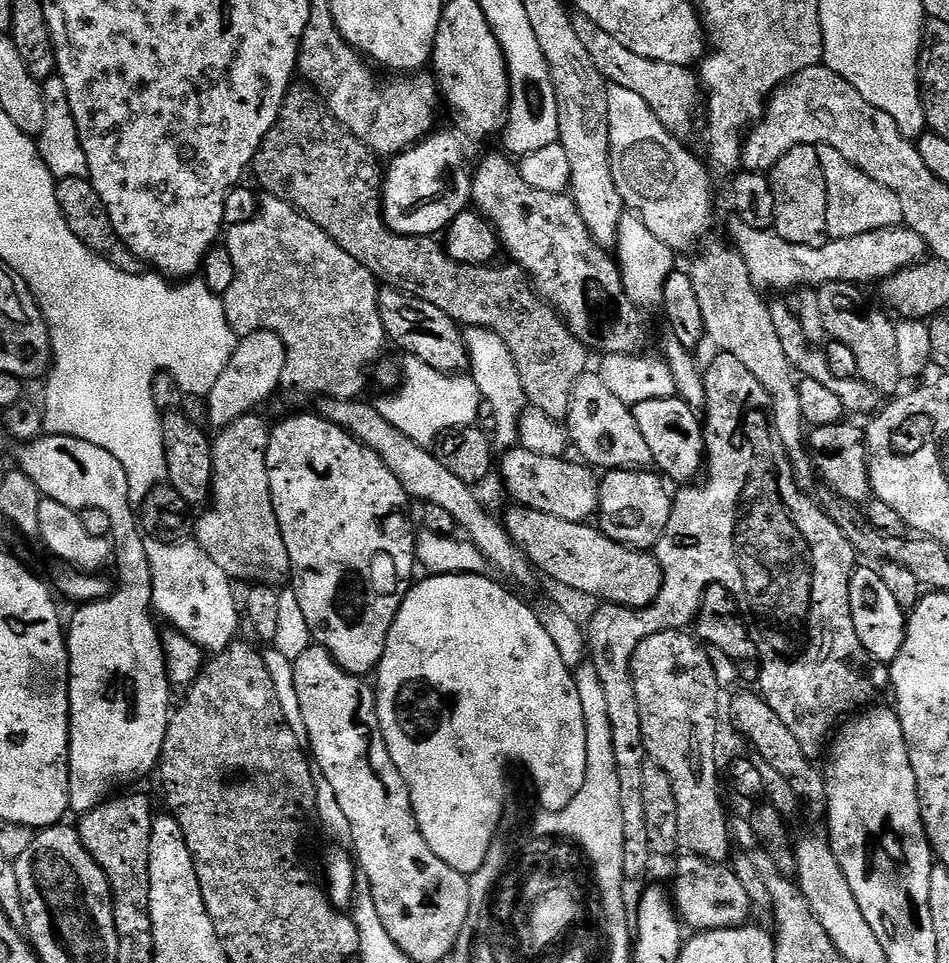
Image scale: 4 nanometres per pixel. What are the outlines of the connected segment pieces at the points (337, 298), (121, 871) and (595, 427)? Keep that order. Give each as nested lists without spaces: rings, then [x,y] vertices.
[[[263,195],[259,199],[258,210],[257,215],[251,220],[229,227],[226,232],[226,240],[228,236],[226,247],[230,258],[234,258],[234,270],[236,271],[236,281],[230,286],[230,290],[226,290],[222,294],[224,309],[226,310],[226,322],[230,322],[233,333],[240,338],[255,332],[273,332],[278,334],[278,338],[282,338],[282,342],[286,346],[286,370],[280,379],[280,388],[283,391],[297,392],[300,396],[316,396],[315,398],[327,398],[329,400],[357,399],[361,395],[360,391],[368,384],[368,376],[370,380],[370,369],[381,359],[381,357],[379,358],[380,351],[383,350],[384,344],[386,345],[382,314],[380,313],[381,285],[376,277],[370,274],[370,270],[366,270],[354,258],[350,258],[350,254],[346,254],[346,250],[342,250],[321,227],[310,222],[285,200],[279,199],[277,196]]]
[[[120,794],[115,798],[109,798],[105,800],[104,803],[98,805],[94,810],[83,813],[83,815],[79,817],[80,824],[78,823],[78,831],[80,834],[80,840],[86,846],[86,850],[94,858],[94,862],[98,862],[100,869],[108,875],[108,882],[112,886],[112,909],[116,915],[116,931],[122,934],[125,941],[133,940],[134,943],[140,944],[143,940],[145,943],[145,933],[147,933],[150,928],[150,917],[148,915],[148,867],[150,866],[150,842],[152,841],[152,822],[154,819],[154,811],[152,812],[152,804],[146,797],[124,795],[128,794]]]
[[[595,371],[585,372],[572,387],[572,395],[566,401],[566,427],[574,448],[597,469],[648,470],[653,467],[650,446],[646,446],[646,438],[642,438],[642,430],[638,430],[632,408],[614,398],[606,382]]]

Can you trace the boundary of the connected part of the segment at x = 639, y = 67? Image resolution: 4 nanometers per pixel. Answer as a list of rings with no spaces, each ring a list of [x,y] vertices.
[[[573,15],[572,25],[574,34],[578,34],[582,46],[586,46],[586,54],[590,54],[590,62],[598,66],[598,70],[609,85],[639,94],[645,100],[646,106],[650,106],[650,110],[658,114],[666,130],[670,130],[678,137],[687,137],[687,132],[692,128],[692,115],[696,112],[696,103],[699,100],[701,103],[702,100],[702,85],[691,67],[642,58],[642,54],[626,50],[626,46],[622,46],[618,38],[610,38],[606,30],[602,30],[585,16]]]

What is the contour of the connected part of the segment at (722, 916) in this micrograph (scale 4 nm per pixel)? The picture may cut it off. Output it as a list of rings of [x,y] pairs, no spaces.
[[[684,854],[681,857],[676,864],[676,892],[674,888],[674,907],[681,921],[687,927],[689,924],[696,928],[692,930],[741,927],[749,919],[748,911],[753,911],[754,905],[735,871],[724,864],[711,864],[701,856]]]

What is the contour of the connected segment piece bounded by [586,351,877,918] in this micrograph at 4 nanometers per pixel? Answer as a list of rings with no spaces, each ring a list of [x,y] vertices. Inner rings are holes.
[[[717,351],[715,355],[708,368],[706,364],[703,369],[706,402],[702,427],[706,475],[699,482],[681,487],[680,493],[677,491],[672,497],[670,522],[666,522],[664,537],[654,549],[655,558],[664,571],[662,590],[658,598],[654,598],[654,602],[645,608],[623,608],[617,604],[601,603],[592,621],[586,624],[586,648],[590,653],[590,662],[598,670],[598,678],[602,678],[610,726],[614,730],[614,758],[618,762],[624,823],[622,902],[626,902],[626,914],[630,918],[638,914],[646,887],[644,875],[648,872],[648,863],[654,860],[654,849],[646,830],[646,806],[642,802],[648,752],[644,748],[638,694],[634,694],[632,681],[634,650],[638,650],[644,639],[650,634],[687,629],[695,621],[704,591],[711,584],[729,588],[745,613],[749,617],[757,616],[764,623],[765,630],[772,632],[772,656],[763,657],[758,692],[770,710],[774,710],[774,714],[786,722],[790,734],[794,734],[798,746],[802,746],[802,754],[809,758],[816,758],[820,751],[821,755],[837,725],[849,714],[871,705],[876,696],[877,669],[862,642],[858,642],[858,630],[854,630],[854,618],[850,614],[850,578],[858,567],[858,553],[823,507],[817,501],[815,504],[808,497],[809,493],[796,483],[792,463],[772,425],[772,399],[770,394],[766,394],[762,382],[758,382],[758,378],[754,378],[754,374],[750,374],[750,370],[746,370],[744,363],[738,362],[734,354]]]

